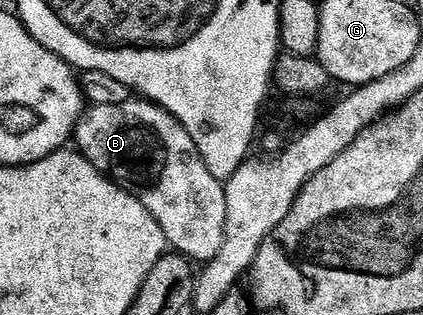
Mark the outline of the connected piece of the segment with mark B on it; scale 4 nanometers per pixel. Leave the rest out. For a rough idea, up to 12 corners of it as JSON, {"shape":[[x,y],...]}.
{"shape":[[142,98],[90,105],[73,144],[178,255],[217,258],[224,181]]}

